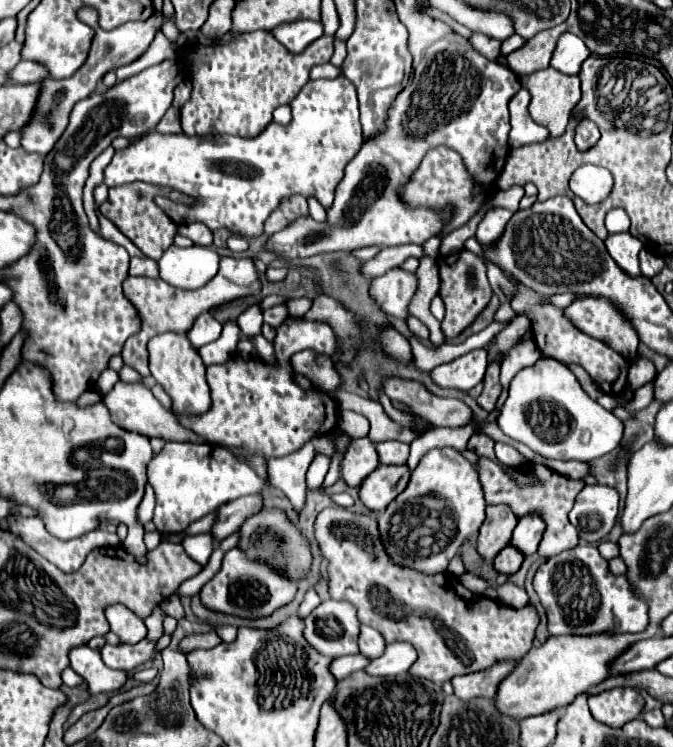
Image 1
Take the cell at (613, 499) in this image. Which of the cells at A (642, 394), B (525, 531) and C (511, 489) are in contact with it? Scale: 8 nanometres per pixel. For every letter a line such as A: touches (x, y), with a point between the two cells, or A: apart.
A: apart
B: apart
C: touches (569, 512)

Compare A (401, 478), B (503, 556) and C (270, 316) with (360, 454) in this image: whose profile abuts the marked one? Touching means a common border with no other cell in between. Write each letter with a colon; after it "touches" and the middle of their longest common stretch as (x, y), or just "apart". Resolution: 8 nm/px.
A: touches (369, 474)
B: apart
C: apart

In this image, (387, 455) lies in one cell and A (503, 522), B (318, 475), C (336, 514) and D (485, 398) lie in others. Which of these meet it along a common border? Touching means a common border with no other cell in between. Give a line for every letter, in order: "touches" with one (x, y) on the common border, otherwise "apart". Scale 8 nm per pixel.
A: apart
B: apart
C: apart
D: apart

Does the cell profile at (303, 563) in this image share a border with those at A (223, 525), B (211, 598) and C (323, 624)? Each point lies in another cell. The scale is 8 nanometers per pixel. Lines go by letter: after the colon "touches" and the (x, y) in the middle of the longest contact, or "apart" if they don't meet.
A: touches (250, 516)
B: touches (267, 563)
C: apart

